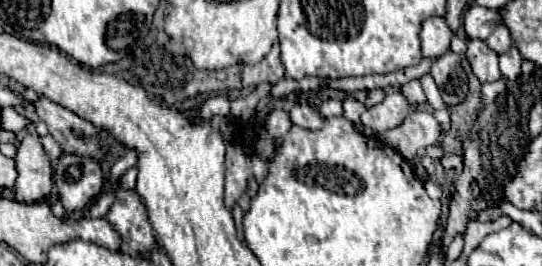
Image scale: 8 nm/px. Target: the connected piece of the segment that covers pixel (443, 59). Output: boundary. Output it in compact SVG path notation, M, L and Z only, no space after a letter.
M454 52L442 54L430 68L430 74L448 106L462 104L468 94L468 76L462 68L460 56Z

